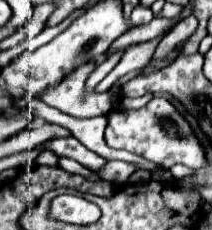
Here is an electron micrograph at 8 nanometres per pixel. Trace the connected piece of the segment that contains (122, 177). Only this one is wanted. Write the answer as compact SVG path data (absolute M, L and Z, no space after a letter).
M111 160L111 162L107 162L107 166L105 166L103 170L99 170L99 176L103 178L103 181L113 184L125 184L127 183L127 178L129 178L135 170L139 170L137 164Z

